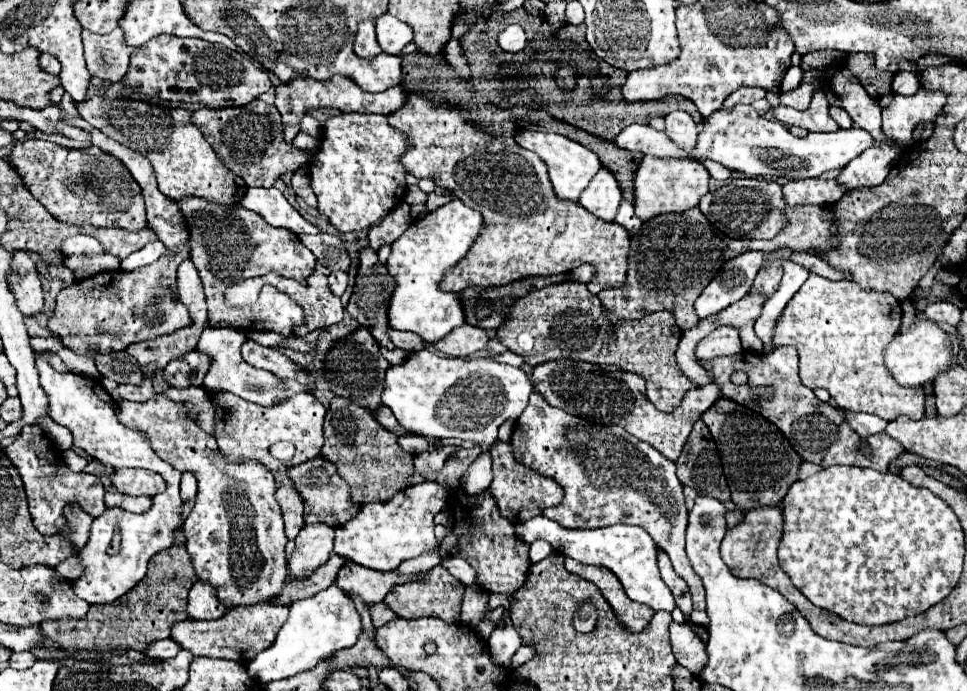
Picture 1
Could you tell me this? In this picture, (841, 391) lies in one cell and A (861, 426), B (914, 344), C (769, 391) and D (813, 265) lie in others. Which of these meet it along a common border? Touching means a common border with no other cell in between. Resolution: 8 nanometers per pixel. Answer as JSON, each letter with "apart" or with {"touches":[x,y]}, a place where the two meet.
{"A":{"touches":[868,412]},"B":{"touches":[887,367]},"C":{"touches":[798,365]},"D":{"touches":[828,279]}}

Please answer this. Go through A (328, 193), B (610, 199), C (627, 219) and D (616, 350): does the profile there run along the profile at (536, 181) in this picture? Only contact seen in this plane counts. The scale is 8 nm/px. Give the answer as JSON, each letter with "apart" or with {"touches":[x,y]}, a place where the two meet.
{"A":{"touches":[405,143]},"B":{"touches":[593,214]},"C":{"touches":[623,226]},"D":{"touches":[590,292]}}

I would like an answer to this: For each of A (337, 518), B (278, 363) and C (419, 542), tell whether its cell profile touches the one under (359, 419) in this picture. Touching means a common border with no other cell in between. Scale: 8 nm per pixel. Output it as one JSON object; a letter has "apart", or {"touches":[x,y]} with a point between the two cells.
{"A":{"touches":[341,478]},"B":"apart","C":{"touches":[385,500]}}

